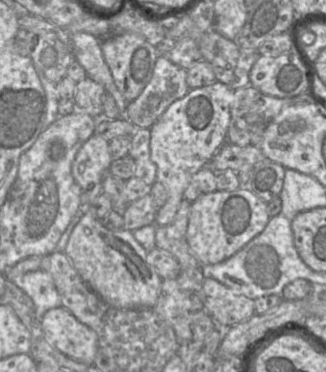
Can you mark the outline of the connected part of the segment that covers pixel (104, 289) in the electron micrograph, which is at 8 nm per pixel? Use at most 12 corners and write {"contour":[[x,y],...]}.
{"contour":[[84,212],[64,254],[117,309],[155,306],[162,279],[131,231]]}

